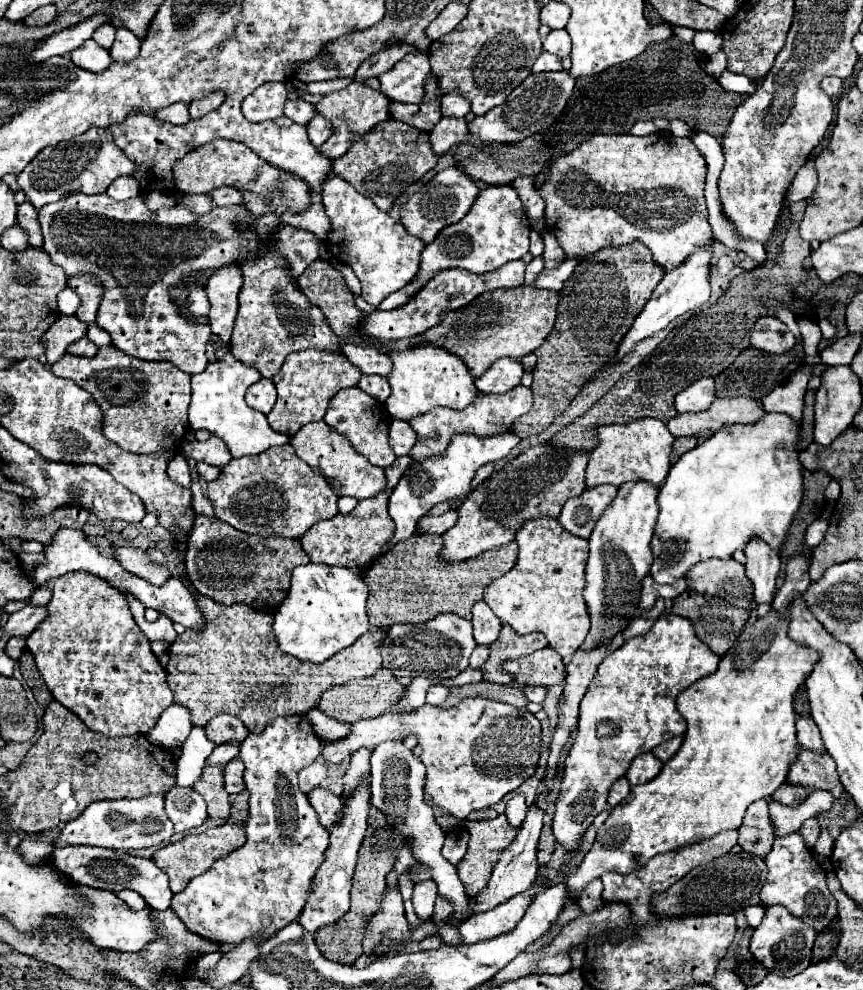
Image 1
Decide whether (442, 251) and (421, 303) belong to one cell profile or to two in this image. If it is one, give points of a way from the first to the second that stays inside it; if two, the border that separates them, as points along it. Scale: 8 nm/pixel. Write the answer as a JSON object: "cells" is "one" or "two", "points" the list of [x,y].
{"cells":"two","points":[[383,310],[403,307],[438,272],[447,271],[447,269],[452,268],[463,268],[465,271],[476,274]]}

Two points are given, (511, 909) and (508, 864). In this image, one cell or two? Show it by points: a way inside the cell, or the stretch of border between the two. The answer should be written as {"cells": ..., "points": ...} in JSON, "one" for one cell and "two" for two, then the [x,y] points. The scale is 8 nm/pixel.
{"cells":"two","points":[[471,915],[487,912],[498,904],[503,904],[506,900],[528,891],[534,880],[539,877]]}

